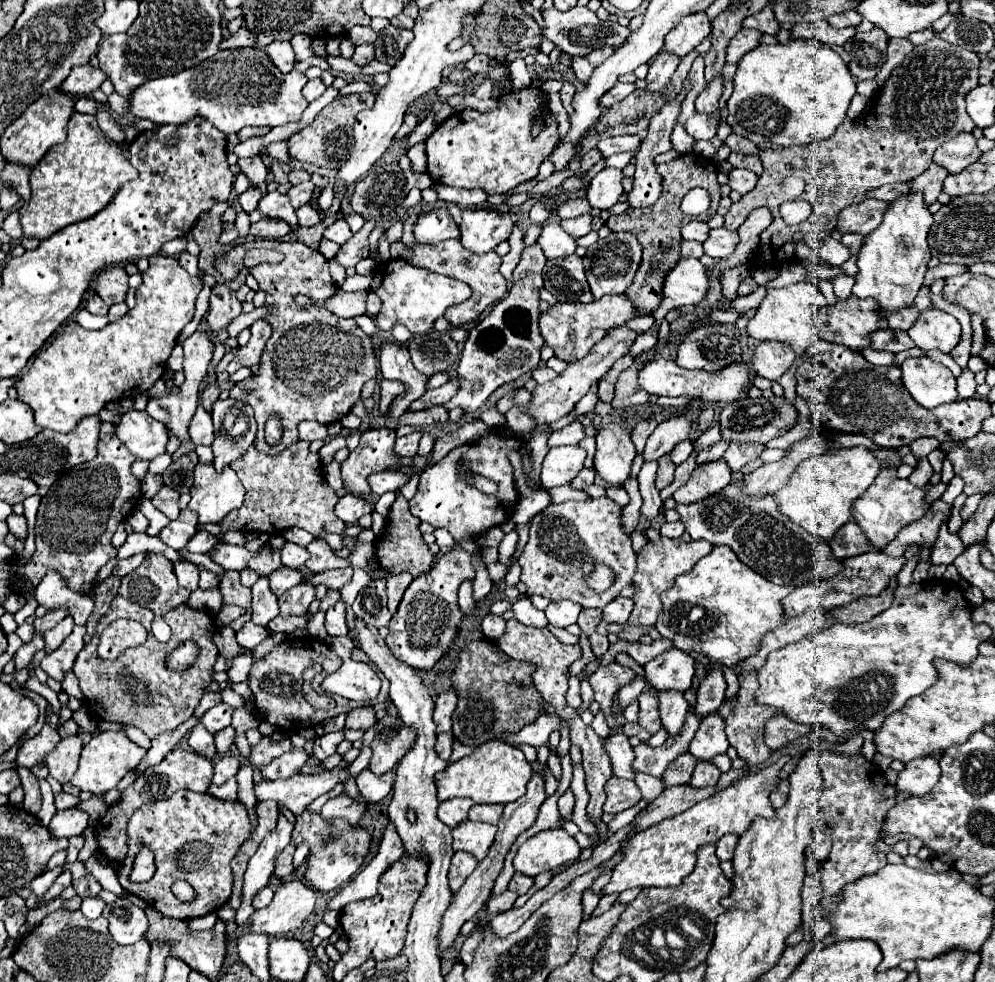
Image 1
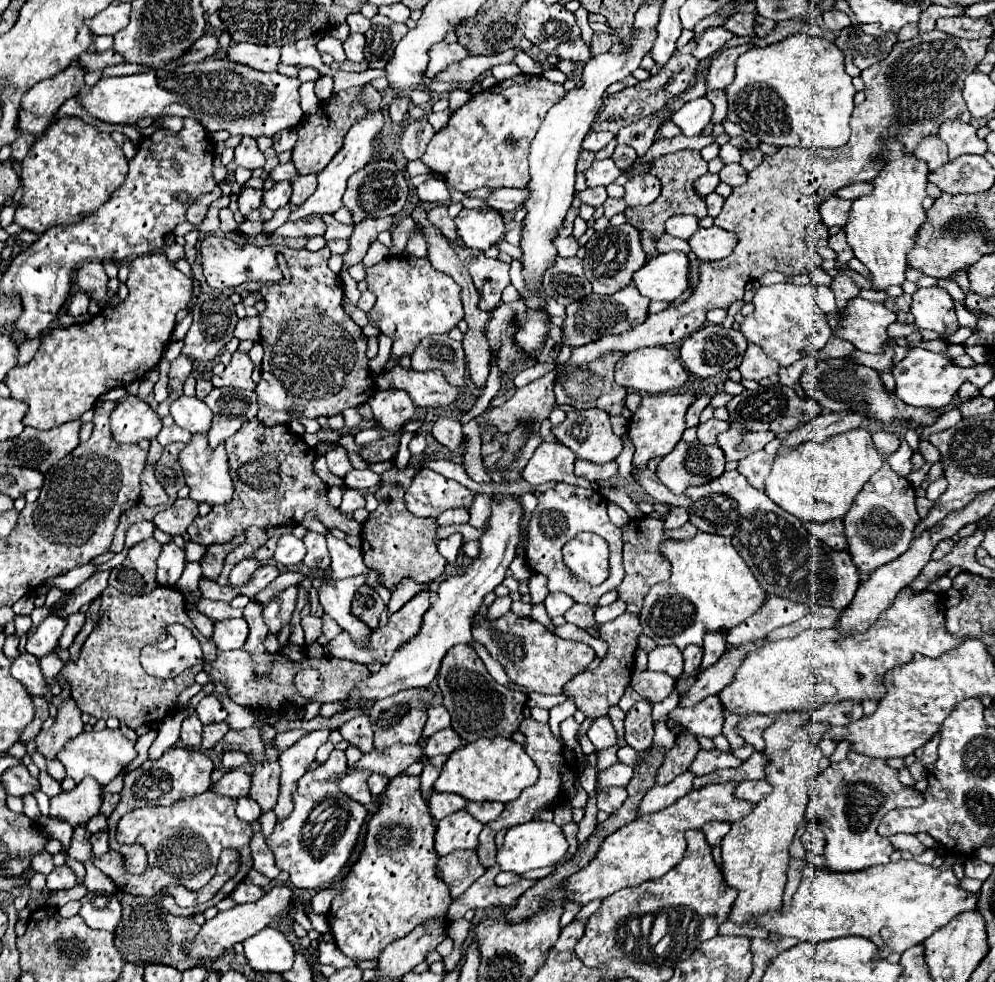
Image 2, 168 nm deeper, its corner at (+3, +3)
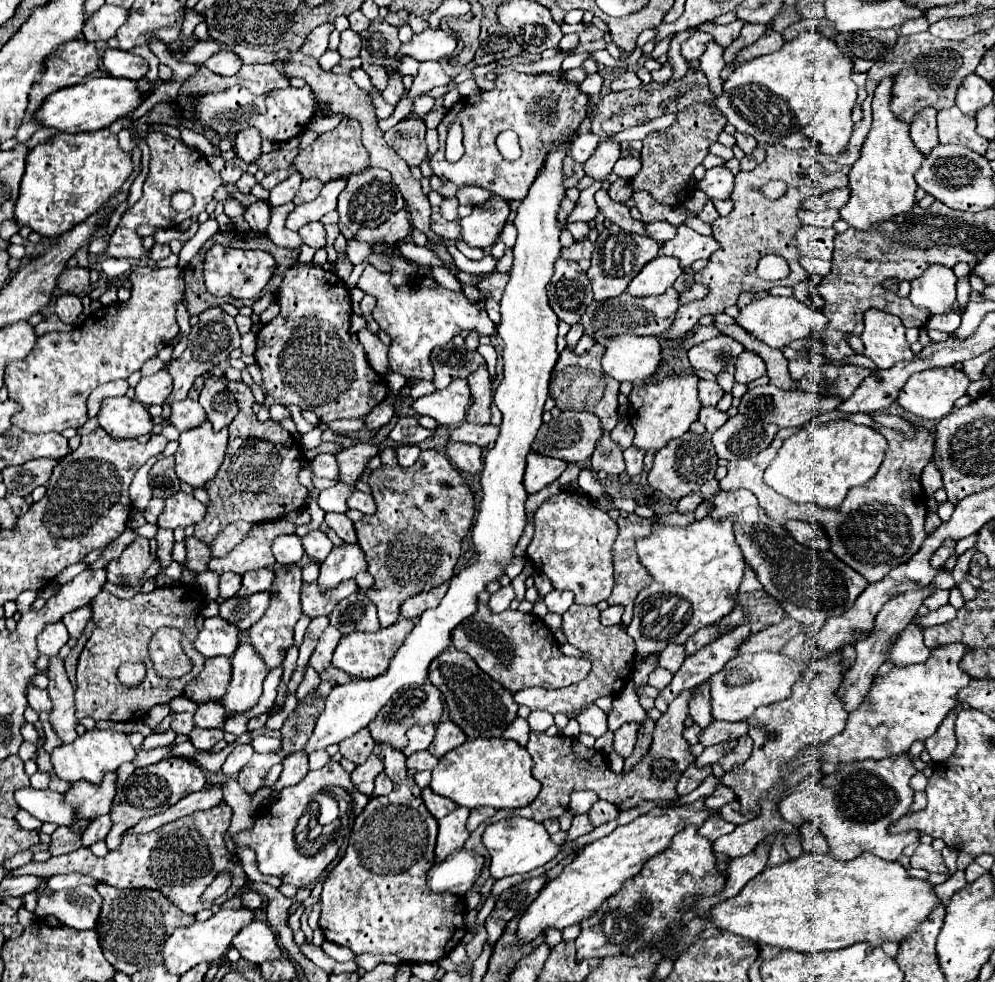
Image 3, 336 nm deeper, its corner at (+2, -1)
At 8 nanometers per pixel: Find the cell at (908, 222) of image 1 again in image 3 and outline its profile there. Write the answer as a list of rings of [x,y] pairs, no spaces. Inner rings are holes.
[[[882,78],[872,100],[874,120],[872,128],[864,140],[862,154],[854,168],[848,174],[850,200],[842,206],[840,218],[846,220],[852,228],[872,228],[884,220],[894,218],[900,212],[908,212],[914,206],[914,192],[918,188],[914,174],[918,172],[924,156],[914,146],[910,138],[910,124],[896,118],[890,110],[894,78]]]

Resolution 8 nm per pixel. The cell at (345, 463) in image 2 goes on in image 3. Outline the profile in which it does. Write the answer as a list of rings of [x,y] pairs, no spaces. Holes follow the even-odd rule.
[[[318,454],[318,456],[314,456],[312,458],[312,472],[314,472],[314,476],[336,480],[338,478],[336,456],[334,454]]]

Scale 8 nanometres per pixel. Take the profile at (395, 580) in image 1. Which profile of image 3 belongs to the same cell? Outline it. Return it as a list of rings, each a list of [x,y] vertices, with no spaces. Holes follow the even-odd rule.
[[[448,582],[440,584],[438,588],[434,588],[430,592],[422,592],[418,596],[412,596],[410,600],[406,600],[406,604],[402,604],[402,616],[404,618],[418,618],[418,616],[422,616],[424,610],[436,608],[440,604],[442,596],[446,594],[446,588],[448,588]]]

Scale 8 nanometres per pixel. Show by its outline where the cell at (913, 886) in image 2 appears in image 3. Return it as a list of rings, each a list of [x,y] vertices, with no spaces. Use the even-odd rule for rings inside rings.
[[[868,852],[850,862],[840,862],[830,854],[802,854],[796,860],[764,868],[740,890],[738,896],[712,906],[706,918],[718,930],[732,932],[760,946],[768,944],[776,948],[818,954],[828,950],[842,950],[856,942],[882,946],[886,940],[902,940],[932,912],[936,904],[938,898],[932,892],[932,886],[924,880],[910,878],[906,868],[902,868],[902,864],[896,860],[888,862]]]

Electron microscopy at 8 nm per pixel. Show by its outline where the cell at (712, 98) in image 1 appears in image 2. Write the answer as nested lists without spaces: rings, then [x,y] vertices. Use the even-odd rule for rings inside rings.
[[[751,44],[745,46],[737,46],[737,48],[729,48],[725,50],[719,58],[713,60],[705,80],[707,80],[707,90],[725,90],[733,78],[735,78],[735,60],[747,52],[749,48],[753,48]]]

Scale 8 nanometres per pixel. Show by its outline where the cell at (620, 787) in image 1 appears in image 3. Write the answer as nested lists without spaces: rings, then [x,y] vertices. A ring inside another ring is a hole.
[[[598,800],[590,812],[588,812],[588,818],[590,818],[590,824],[592,826],[600,826],[600,824],[606,824],[614,818],[618,818],[618,808],[614,808],[614,804],[606,802],[606,800]]]

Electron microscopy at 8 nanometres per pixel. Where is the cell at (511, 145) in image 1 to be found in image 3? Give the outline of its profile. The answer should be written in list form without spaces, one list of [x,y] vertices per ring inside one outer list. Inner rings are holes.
[[[514,70],[502,72],[496,76],[494,88],[490,92],[466,96],[446,112],[440,126],[436,128],[440,134],[440,148],[430,158],[430,166],[436,176],[446,176],[456,186],[472,184],[506,200],[524,200],[530,184],[536,180],[544,166],[546,154],[554,146],[566,142],[570,134],[580,128],[588,116],[588,110],[588,96],[578,90],[576,82],[570,82],[560,74],[544,72],[526,76]],[[454,120],[460,120],[464,126],[464,156],[450,164],[444,158],[444,142],[448,126]],[[502,130],[514,130],[520,136],[522,156],[514,162],[504,160],[496,148],[496,136]]]

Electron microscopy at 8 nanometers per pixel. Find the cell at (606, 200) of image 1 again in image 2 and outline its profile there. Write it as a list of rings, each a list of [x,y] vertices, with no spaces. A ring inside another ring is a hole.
[[[607,158],[601,162],[593,162],[591,168],[585,172],[585,176],[587,176],[587,186],[597,188],[597,186],[613,184],[621,176],[621,170],[615,166],[611,158]]]

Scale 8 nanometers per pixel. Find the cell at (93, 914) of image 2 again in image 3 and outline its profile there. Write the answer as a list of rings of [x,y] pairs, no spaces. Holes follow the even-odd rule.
[[[78,886],[72,890],[58,890],[50,894],[42,892],[34,914],[38,918],[54,916],[64,926],[90,930],[96,926],[100,906],[102,906],[102,898],[98,896],[96,888]]]

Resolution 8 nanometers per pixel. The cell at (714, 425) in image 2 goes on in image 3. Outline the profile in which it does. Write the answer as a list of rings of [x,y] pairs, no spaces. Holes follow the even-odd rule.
[[[706,406],[706,408],[700,410],[700,418],[698,420],[706,426],[706,432],[708,434],[714,434],[720,426],[726,424],[728,414],[726,412],[720,412],[716,406]]]

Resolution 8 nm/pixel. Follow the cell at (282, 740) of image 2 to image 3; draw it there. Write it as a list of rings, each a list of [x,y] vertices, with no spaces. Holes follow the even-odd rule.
[[[240,744],[240,746],[236,746],[236,748],[228,754],[226,762],[222,764],[222,772],[224,772],[226,776],[236,776],[236,774],[248,764],[248,760],[250,760],[252,754],[254,754],[254,750],[252,750],[250,744]]]

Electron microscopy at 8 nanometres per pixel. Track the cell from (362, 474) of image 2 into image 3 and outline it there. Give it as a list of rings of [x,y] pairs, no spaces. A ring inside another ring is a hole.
[[[334,484],[332,488],[328,490],[322,490],[316,498],[318,506],[324,510],[324,512],[346,512],[348,506],[346,506],[346,496],[350,496],[350,488],[354,486],[348,486],[348,484]]]

